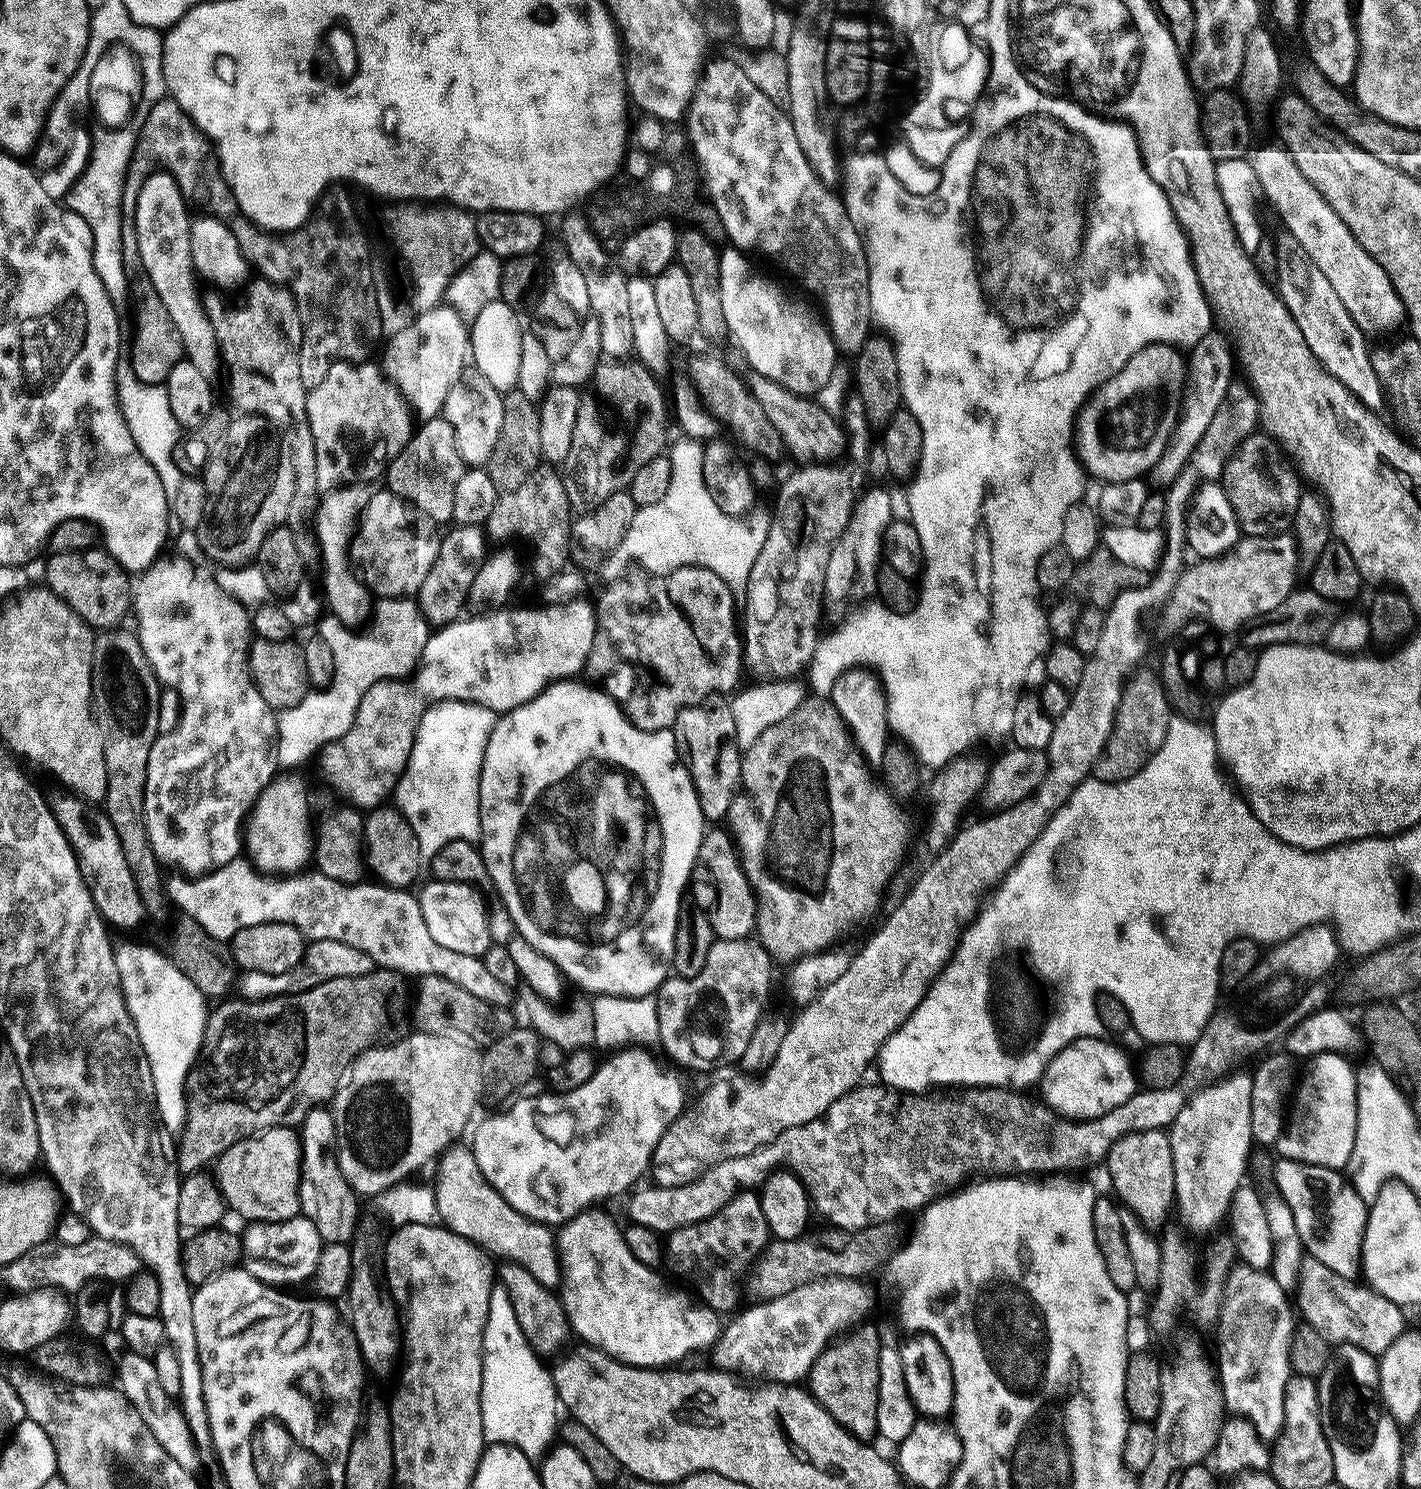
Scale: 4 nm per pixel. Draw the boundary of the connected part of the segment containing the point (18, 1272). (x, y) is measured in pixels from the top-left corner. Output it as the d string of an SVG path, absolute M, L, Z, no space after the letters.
M91 1238L82 1245L66 1245L59 1242L45 1242L34 1246L29 1252L24 1252L16 1260L3 1265L4 1280L12 1290L29 1290L36 1288L57 1288L65 1294L76 1294L89 1281L110 1282L120 1280L126 1282L136 1272L141 1271L141 1258L135 1250L113 1240Z

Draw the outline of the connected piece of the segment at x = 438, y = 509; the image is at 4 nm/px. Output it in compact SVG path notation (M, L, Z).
M443 418L423 421L419 425L421 428L417 430L416 437L409 439L404 445L404 449L398 455L391 457L390 463L386 468L386 476L388 472L387 487L396 495L404 497L409 504L420 509L429 520L439 522L439 520L452 520L452 502L450 499L449 481L439 480L439 476L449 476L449 478L457 475L458 469L461 467L462 461L458 450L454 446L454 430L450 426L450 422L446 422Z

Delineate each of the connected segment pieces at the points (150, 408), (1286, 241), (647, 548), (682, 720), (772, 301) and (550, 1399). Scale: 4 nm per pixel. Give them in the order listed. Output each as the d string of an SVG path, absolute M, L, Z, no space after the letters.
M120 358L116 361L116 398L120 401L120 412L124 415L126 426L146 462L154 468L164 482L179 481L181 474L172 458L177 445L181 443L182 429L170 410L168 389L164 384L147 384L136 377L132 361Z
M1280 230L1271 243L1277 259L1277 282L1274 287L1286 310L1290 310L1294 322L1298 322L1298 328L1302 330L1310 350L1331 376L1338 379L1364 405L1379 409L1380 400L1382 404L1382 389L1372 365L1365 333L1355 324L1354 318L1347 312L1332 286L1325 283L1322 288L1324 292L1316 289L1318 276L1312 259L1306 254L1306 250L1302 250L1302 242L1298 242L1294 234Z
M680 438L680 441L667 453L670 466L670 482L666 492L658 502L643 505L630 522L626 534L622 538L618 552L628 560L637 560L639 567L653 574L667 574L676 568L705 568L710 570L732 592L733 597L740 598L747 590L747 579L750 578L751 566L755 562L757 541L752 541L752 528L743 524L740 518L719 509L703 480L703 449L701 443L694 438Z
M701 702L682 709L676 715L676 721L672 723L670 730L674 734L680 761L688 767L688 773L694 782L694 790L698 794L705 821L720 822L725 819L728 801L734 795L742 748L736 736L738 720L733 716L731 707L727 703L712 703Z
M735 246L720 252L720 285L722 286L722 314L726 314L726 326L731 337L740 343L752 367L762 376L781 384L785 393L811 397L832 376L836 368L838 350L829 335L825 321L816 316L804 304L791 300L772 280L752 269L747 255Z
M511 1310L489 1318L484 1331L480 1395L484 1438L494 1444L513 1444L529 1458L540 1458L553 1447L558 1436L558 1397L555 1384L532 1384L531 1378L524 1376L524 1352L524 1335Z

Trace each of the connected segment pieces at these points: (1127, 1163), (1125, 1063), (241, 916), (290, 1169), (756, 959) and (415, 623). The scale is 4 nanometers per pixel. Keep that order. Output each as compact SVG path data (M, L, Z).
M1151 1128L1145 1132L1126 1134L1112 1144L1106 1163L1115 1199L1132 1211L1146 1229L1162 1227L1167 1222L1168 1215L1173 1215L1176 1203L1174 1158L1171 1156L1169 1133L1159 1128Z
M1081 1036L1079 1040L1063 1045L1043 1065L1039 1095L1053 1112L1073 1120L1093 1120L1114 1110L1114 1106L1120 1106L1138 1091L1138 1078L1132 1075L1132 1064L1127 1054L1104 1039Z
M237 858L202 876L169 879L166 896L180 907L183 915L194 918L194 922L217 942L231 941L233 934L246 926L289 924L309 941L346 942L354 946L354 950L366 953L373 965L381 969L397 974L416 972L419 977L442 976L462 986L462 990L470 990L474 998L485 1000L487 1004L504 1006L509 1003L509 985L490 974L481 957L446 950L446 946L438 946L438 942L430 938L419 899L408 893L411 891L383 883L343 884L334 878L326 878L319 870L313 871L313 876L304 875L267 878L258 874L247 859Z
M292 1126L267 1128L265 1132L258 1132L239 1140L234 1146L227 1148L215 1161L215 1175L218 1186L224 1195L224 1203L232 1208L244 1219L244 1222L258 1220L289 1220L301 1215L300 1211L300 1138L297 1129Z
M717 939L706 954L702 970L693 976L669 975L655 993L656 1013L658 1014L659 1047L668 1051L668 1056L684 1068L708 1068L724 1052L727 1044L743 1046L748 1043L752 1033L764 1013L764 1003L768 1000L768 987L772 984L774 961L760 943L747 939Z
M381 597L373 605L366 637L345 627L334 615L328 614L325 617L319 621L321 624L318 634L326 638L330 650L334 650L335 678L331 691L336 693L339 710L345 719L355 715L363 692L370 685L409 675L430 635L429 625L421 617L419 605L413 599L405 597Z

